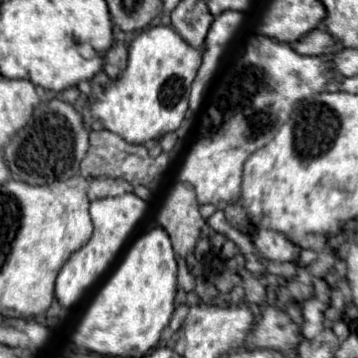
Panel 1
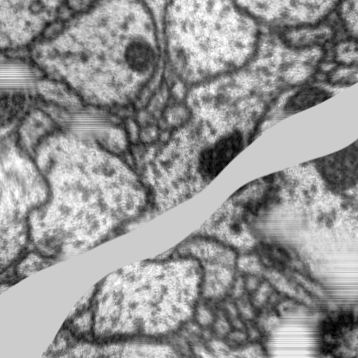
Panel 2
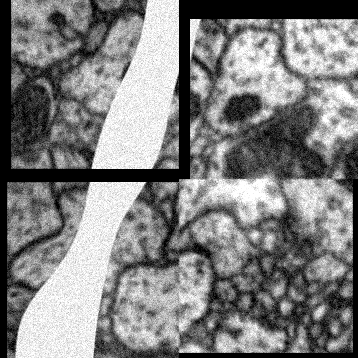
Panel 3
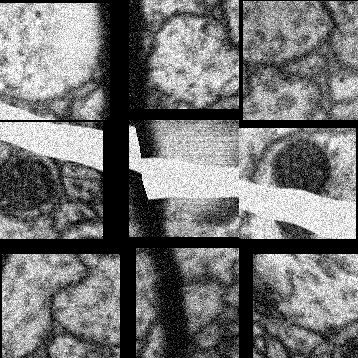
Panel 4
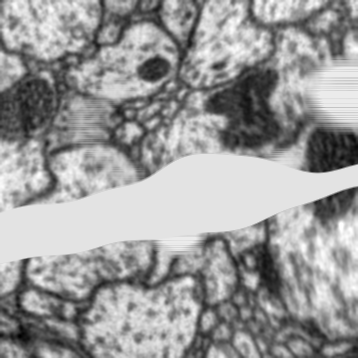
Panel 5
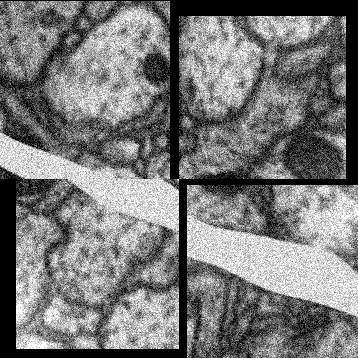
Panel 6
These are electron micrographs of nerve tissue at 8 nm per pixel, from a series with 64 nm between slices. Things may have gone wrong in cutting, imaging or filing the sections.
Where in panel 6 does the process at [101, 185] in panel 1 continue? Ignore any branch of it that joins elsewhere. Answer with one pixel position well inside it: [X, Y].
[55, 194]

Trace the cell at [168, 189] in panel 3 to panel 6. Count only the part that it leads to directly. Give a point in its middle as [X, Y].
[123, 150]

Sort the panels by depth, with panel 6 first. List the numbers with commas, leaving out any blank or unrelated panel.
6, 2, 4, 5, 3, 1

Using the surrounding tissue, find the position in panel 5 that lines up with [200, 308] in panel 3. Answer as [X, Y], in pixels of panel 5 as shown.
[192, 335]

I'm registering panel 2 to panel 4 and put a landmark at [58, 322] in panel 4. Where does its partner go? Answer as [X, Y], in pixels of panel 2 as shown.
[31, 245]

